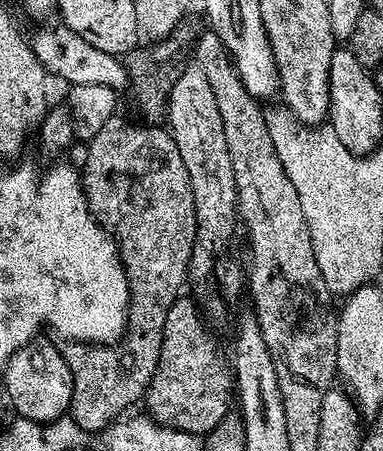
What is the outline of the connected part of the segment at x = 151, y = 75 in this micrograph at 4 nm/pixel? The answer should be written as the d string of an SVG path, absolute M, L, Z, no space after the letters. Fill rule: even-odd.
M184 21L173 28L166 39L156 39L146 45L135 47L125 56L127 82L130 94L135 94L135 103L147 121L163 121L168 118L168 99L175 79L193 59L193 48L199 39L200 24Z

